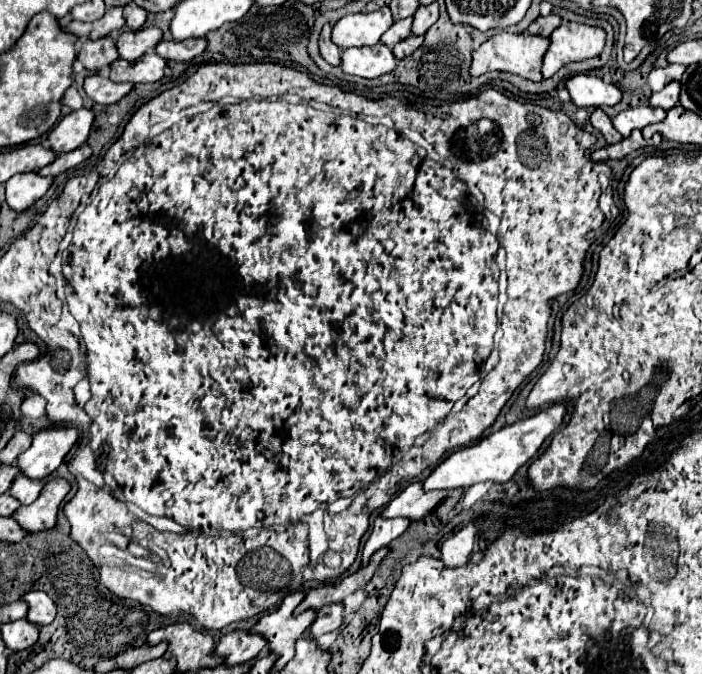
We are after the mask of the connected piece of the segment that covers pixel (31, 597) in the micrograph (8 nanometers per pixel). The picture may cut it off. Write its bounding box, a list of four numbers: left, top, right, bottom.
[21,591,55,627]

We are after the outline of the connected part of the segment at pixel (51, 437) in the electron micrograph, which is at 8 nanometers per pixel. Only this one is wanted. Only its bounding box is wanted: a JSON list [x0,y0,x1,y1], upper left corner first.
[17,427,77,481]

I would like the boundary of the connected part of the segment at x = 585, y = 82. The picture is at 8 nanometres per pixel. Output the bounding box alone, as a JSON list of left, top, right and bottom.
[565,75,621,107]

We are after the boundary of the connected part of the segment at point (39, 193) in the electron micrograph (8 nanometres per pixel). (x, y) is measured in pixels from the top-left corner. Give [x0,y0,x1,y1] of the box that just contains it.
[5,173,53,211]

